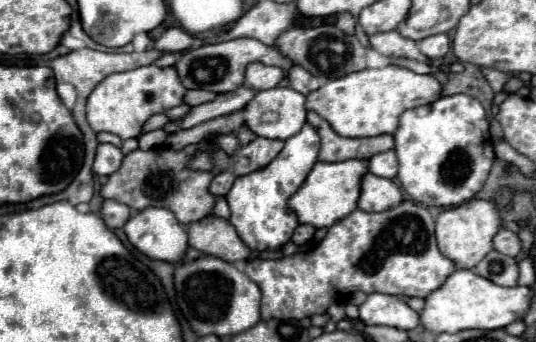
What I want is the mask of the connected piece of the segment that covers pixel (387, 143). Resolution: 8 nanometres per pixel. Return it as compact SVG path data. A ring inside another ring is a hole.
M308 112L306 122L312 124L322 138L320 156L318 156L318 160L322 160L322 162L342 162L342 160L350 160L350 158L372 158L374 154L394 148L394 138L390 134L382 134L382 136L374 136L374 138L342 138L316 112Z

